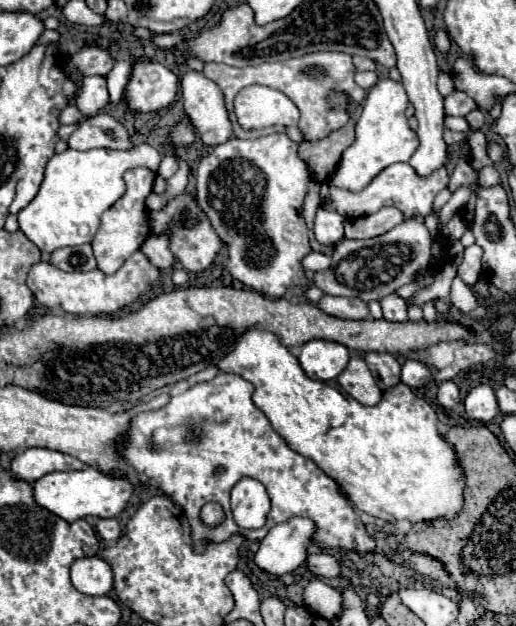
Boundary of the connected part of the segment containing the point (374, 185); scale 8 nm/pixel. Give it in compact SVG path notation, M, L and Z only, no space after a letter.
M391 164L361 192L347 192L347 190L335 188L331 182L323 182L321 184L321 204L325 208L339 212L345 218L369 216L383 206L399 208L405 214L405 218L427 216L433 210L433 200L435 200L437 192L441 192L447 184L449 184L447 166L437 168L431 176L419 176L411 164Z

